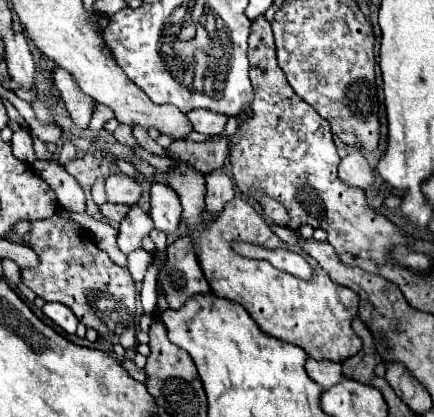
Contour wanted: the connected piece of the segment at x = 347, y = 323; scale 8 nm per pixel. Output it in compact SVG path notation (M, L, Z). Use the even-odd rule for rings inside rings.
M169 159L173 167L165 173L165 183L179 195L179 201L183 205L181 217L187 225L199 265L211 291L217 297L243 305L265 335L299 345L313 359L345 361L347 357L353 357L363 347L361 339L351 329L351 321L357 313L357 293L331 281L329 273L313 257L305 255L307 251L303 247L295 249L283 243L271 231L271 225L267 225L255 207L245 199L235 197L217 217L211 221L201 221L201 209L205 209L205 175L201 175L195 167L189 167L189 163L181 163L181 159ZM235 241L251 243L263 249L295 249L307 259L307 263L311 263L315 275L311 281L301 281L285 271L275 269L269 261L243 257L233 251Z

